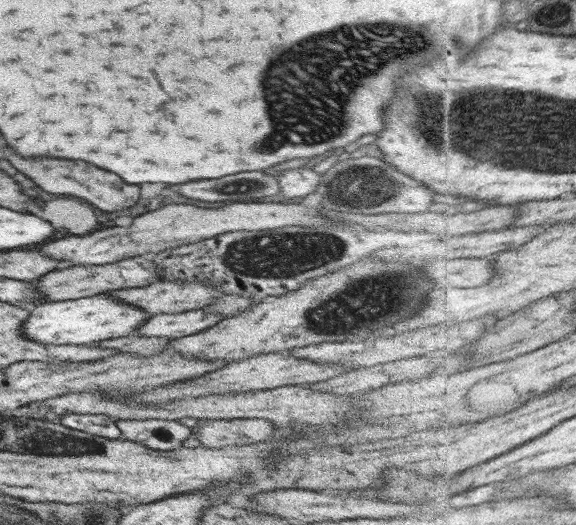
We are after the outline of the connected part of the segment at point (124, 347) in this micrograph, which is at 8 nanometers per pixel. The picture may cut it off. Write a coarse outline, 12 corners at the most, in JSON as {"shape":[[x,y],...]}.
{"shape":[[128,335],[102,339],[122,354],[167,352],[168,338]]}

